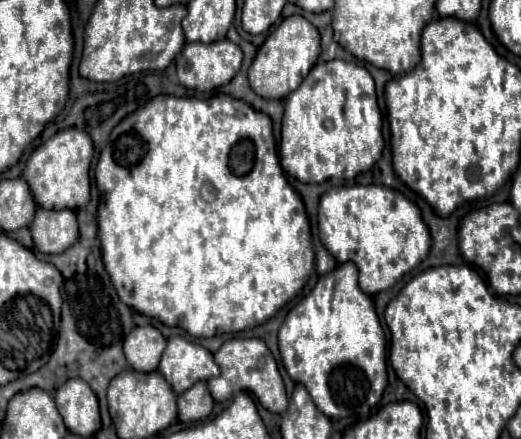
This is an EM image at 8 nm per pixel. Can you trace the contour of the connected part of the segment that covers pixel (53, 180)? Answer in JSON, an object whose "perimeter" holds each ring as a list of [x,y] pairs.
{"perimeter":[[[66,128],[56,132],[44,144],[40,144],[28,158],[24,178],[34,194],[34,200],[44,210],[78,210],[90,202],[90,164],[94,148],[84,130]]]}

